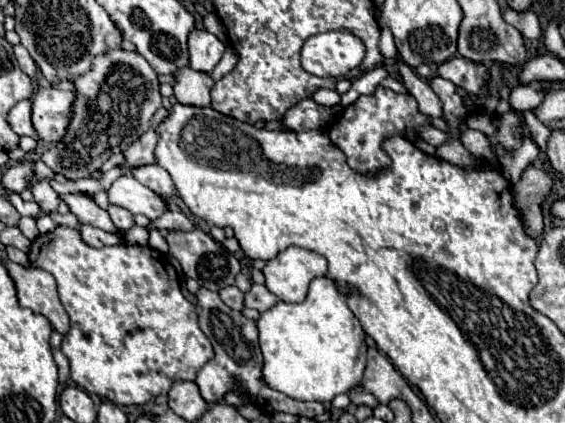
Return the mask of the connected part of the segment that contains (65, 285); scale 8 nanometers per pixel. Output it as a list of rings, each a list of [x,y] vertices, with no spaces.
[[[57,227],[55,231],[51,231],[51,233],[47,233],[47,235],[43,235],[43,237],[39,237],[33,245],[31,245],[31,249],[29,249],[29,261],[31,261],[31,265],[33,267],[39,267],[39,269],[45,269],[45,271],[49,271],[53,277],[55,277],[55,281],[57,281],[57,289],[59,289],[59,297],[61,297],[61,303],[63,303],[63,307],[65,307],[65,311],[67,311],[67,315],[69,315],[69,319],[71,319],[71,329],[69,329],[69,333],[67,335],[63,335],[63,343],[61,343],[61,351],[65,353],[65,357],[69,359],[69,363],[71,363],[71,379],[81,387],[81,389],[85,389],[87,393],[97,393],[99,397],[103,397],[103,399],[109,399],[109,401],[113,401],[113,403],[117,403],[117,405],[143,405],[143,403],[147,403],[149,399],[155,399],[157,395],[165,395],[165,393],[169,393],[169,389],[171,389],[171,385],[175,383],[175,381],[179,381],[179,379],[187,379],[187,381],[195,381],[195,377],[197,377],[197,371],[213,357],[213,347],[211,347],[211,343],[209,343],[209,339],[205,337],[205,333],[199,329],[199,323],[197,323],[197,313],[195,313],[195,307],[183,297],[183,293],[181,293],[181,287],[179,287],[179,279],[177,279],[177,271],[173,269],[173,265],[169,263],[169,261],[165,261],[163,257],[153,257],[155,253],[159,253],[159,251],[155,251],[155,249],[151,249],[151,247],[143,247],[143,245],[127,245],[127,243],[121,243],[121,245],[107,245],[107,247],[101,247],[101,249],[93,249],[93,247],[89,247],[89,245],[85,245],[83,243],[83,239],[81,239],[81,235],[79,235],[79,231],[77,229],[69,229],[69,227]]]

